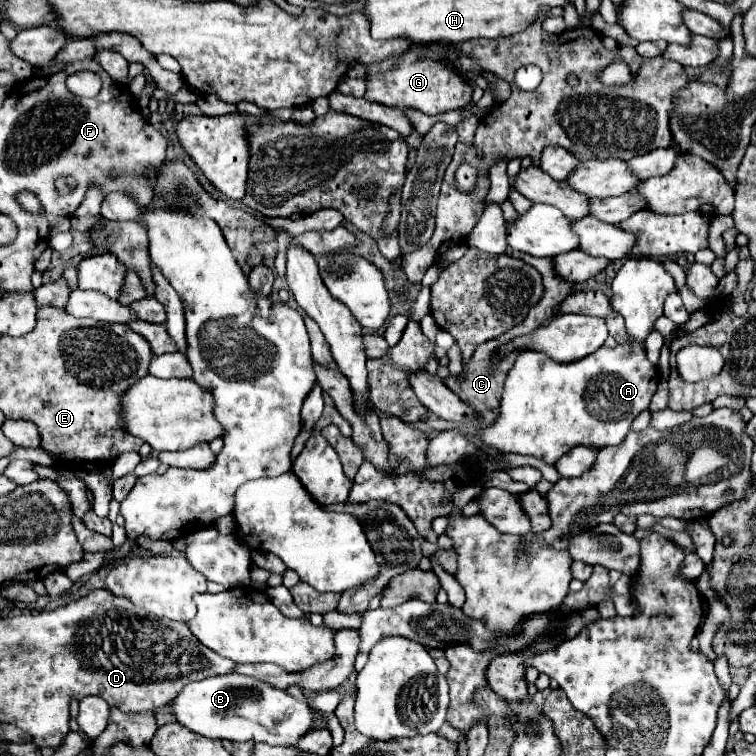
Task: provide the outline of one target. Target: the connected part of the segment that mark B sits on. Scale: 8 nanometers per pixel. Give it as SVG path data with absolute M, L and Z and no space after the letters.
M237 673L189 683L175 697L173 709L179 723L209 739L255 741L275 747L291 747L315 727L313 711L305 701L291 697L287 691L273 687L267 681Z

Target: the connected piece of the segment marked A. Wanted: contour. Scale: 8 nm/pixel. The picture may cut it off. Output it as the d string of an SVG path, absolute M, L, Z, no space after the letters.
M617 345L615 349L601 347L599 351L575 361L575 363L557 363L539 351L521 351L513 369L505 381L505 393L501 399L499 419L479 433L483 443L503 451L533 455L543 459L547 465L555 465L571 447L607 447L619 445L631 429L633 419L649 409L651 397L657 391L659 375L657 369L649 363L641 345Z

